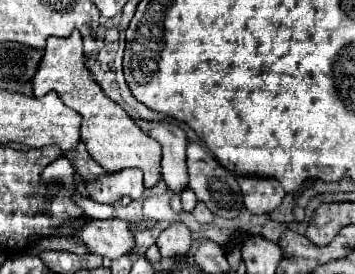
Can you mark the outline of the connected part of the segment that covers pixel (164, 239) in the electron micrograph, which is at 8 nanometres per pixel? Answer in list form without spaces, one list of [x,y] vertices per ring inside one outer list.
[[[173,223],[161,235],[157,237],[157,247],[161,257],[177,257],[185,255],[192,245],[192,239],[189,237],[189,229],[183,223]]]

